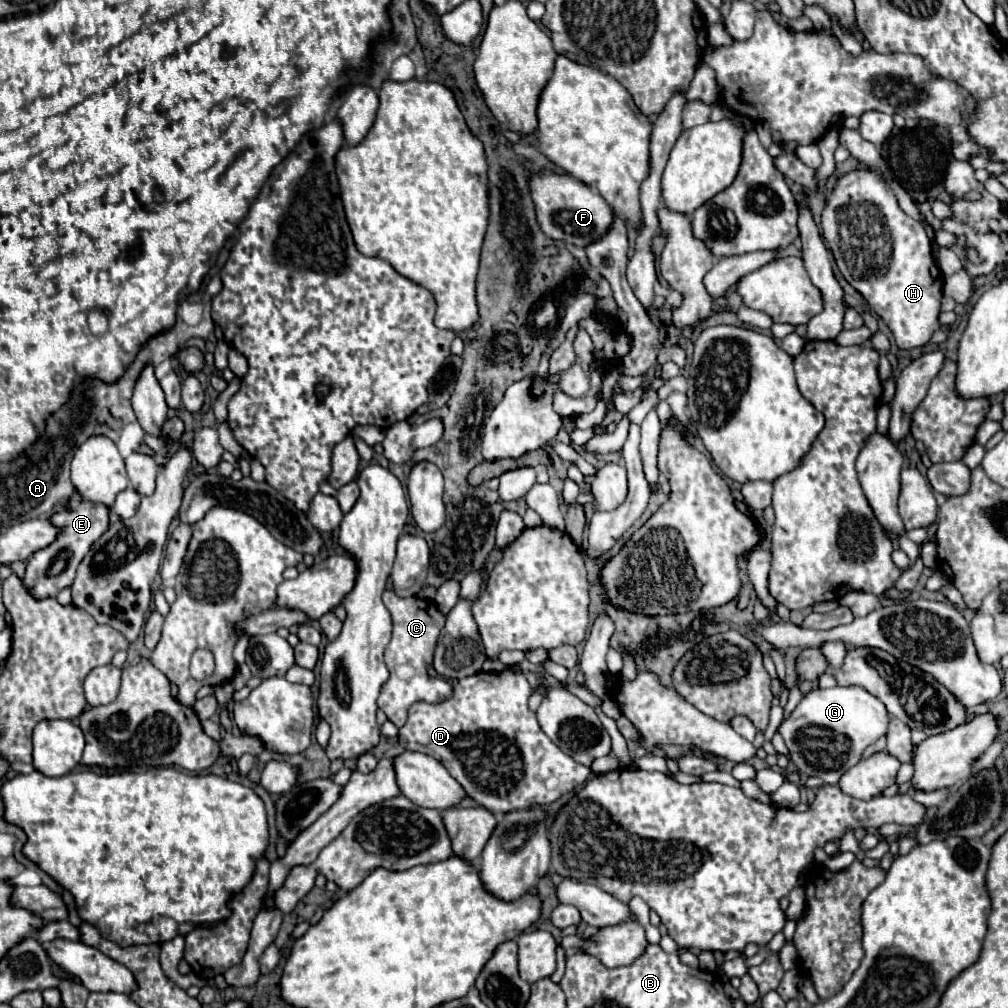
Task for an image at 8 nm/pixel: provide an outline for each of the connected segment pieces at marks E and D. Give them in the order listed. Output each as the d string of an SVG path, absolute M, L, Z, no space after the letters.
M73 493L71 499L67 501L67 505L61 511L55 511L49 517L49 521L51 521L51 525L55 525L59 529L57 539L51 545L35 551L35 555L31 555L27 573L23 579L35 597L49 597L49 595L55 597L63 587L73 583L79 563L83 561L83 557L91 549L91 545L109 527L109 507L103 507L103 503L85 501L79 493Z
M521 671L517 673L477 673L461 679L453 687L453 697L429 705L413 703L409 709L407 723L399 729L399 743L409 751L425 753L447 767L451 777L455 777L467 791L467 797L475 799L479 805L491 813L507 813L513 809L525 809L531 805L545 805L559 799L563 793L573 791L591 777L591 769L575 763L565 755L539 727L535 713L529 709L529 697L533 687Z

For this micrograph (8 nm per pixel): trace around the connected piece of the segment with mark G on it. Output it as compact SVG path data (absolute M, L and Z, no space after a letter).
M863 687L811 689L801 703L779 725L791 765L807 777L819 777L827 785L837 785L843 773L853 767L867 745L875 743L887 731L889 715L885 705Z

